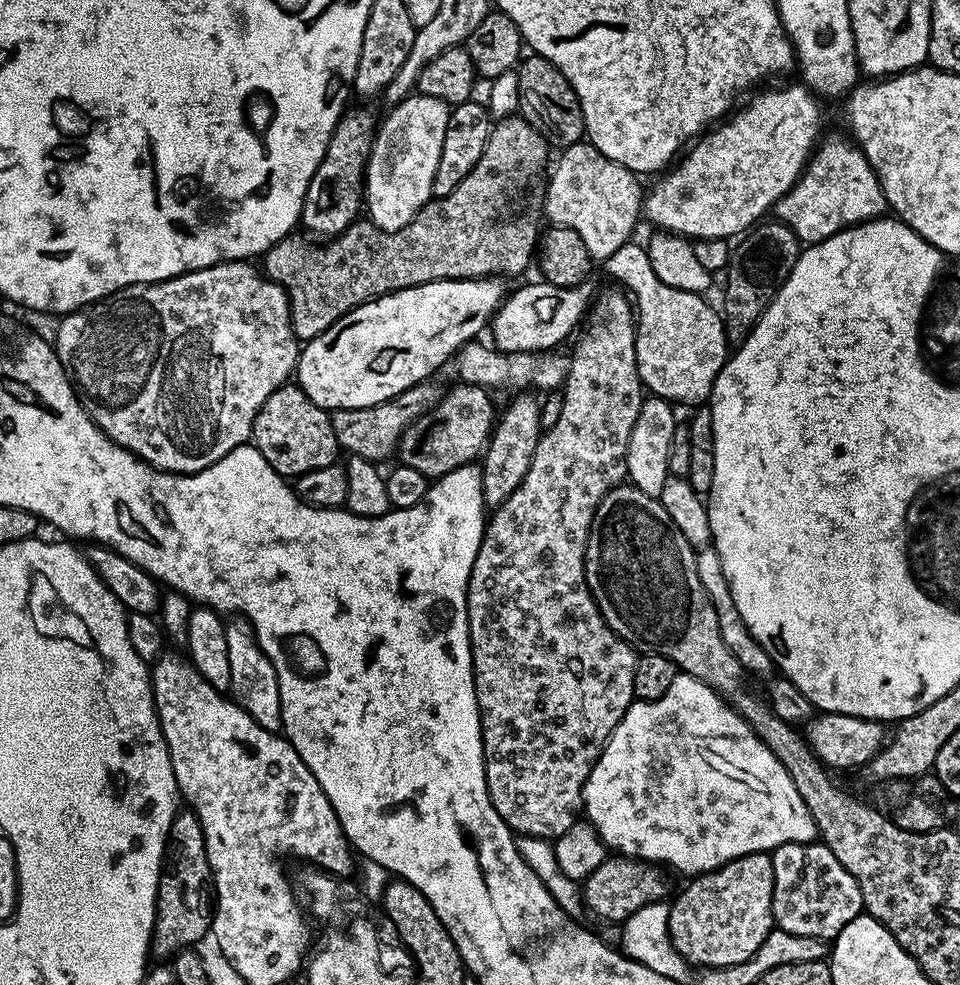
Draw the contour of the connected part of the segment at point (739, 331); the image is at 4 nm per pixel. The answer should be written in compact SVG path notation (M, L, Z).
M775 218L768 219L757 223L739 241L741 244L732 248L732 256L728 260L726 275L723 277L725 280L722 317L725 336L732 346L743 344L752 333L754 326L762 318L764 311L772 305L772 299L794 270L802 251L802 242L794 234L794 230L790 230L790 226Z

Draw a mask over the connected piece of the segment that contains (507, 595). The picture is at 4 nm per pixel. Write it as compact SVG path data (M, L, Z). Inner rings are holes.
M612 286L595 297L586 316L586 327L579 333L580 341L572 352L572 360L567 361L566 375L562 385L562 415L558 422L550 426L541 435L538 446L534 450L534 458L530 462L530 470L526 470L526 478L502 502L499 508L491 513L487 521L484 537L480 543L478 554L474 558L472 573L468 579L468 637L472 643L472 677L476 683L476 701L480 707L480 733L484 743L484 773L488 783L488 793L492 799L494 810L505 820L513 833L520 836L533 836L534 839L555 842L570 826L577 823L584 807L584 783L600 757L600 751L610 738L610 734L618 726L618 722L626 714L628 707L634 703L634 666L637 651L624 640L620 640L610 630L610 626L602 618L598 606L588 589L584 577L584 551L588 541L588 531L596 513L598 502L618 485L625 483L628 467L624 459L630 442L630 430L634 430L634 422L638 422L638 410L646 399L642 387L638 366L635 365L636 313L633 301L627 291Z

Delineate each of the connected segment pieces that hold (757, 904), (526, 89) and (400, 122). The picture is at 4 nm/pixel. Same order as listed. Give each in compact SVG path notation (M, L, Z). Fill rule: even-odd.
M751 852L723 864L714 872L706 872L687 881L688 885L671 901L669 910L669 937L675 950L696 968L725 968L738 965L754 954L774 927L772 891L774 866L767 852Z
M535 54L525 55L518 65L516 77L520 91L519 115L539 130L549 145L556 147L557 144L557 149L563 150L585 139L584 115L578 94L574 94L574 86L570 86L554 62Z
M413 93L403 102L393 105L389 114L381 121L376 138L372 143L368 165L365 168L365 207L371 223L384 232L397 232L408 225L417 213L427 204L432 195L434 174L437 173L438 160L441 158L442 143L449 125L451 107L444 100L430 98L429 95Z

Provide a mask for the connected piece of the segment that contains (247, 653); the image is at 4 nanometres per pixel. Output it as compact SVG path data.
M232 618L226 624L226 647L230 653L231 699L235 700L266 730L279 733L283 729L282 702L278 690L278 678L270 658L258 646L252 625L243 618Z

